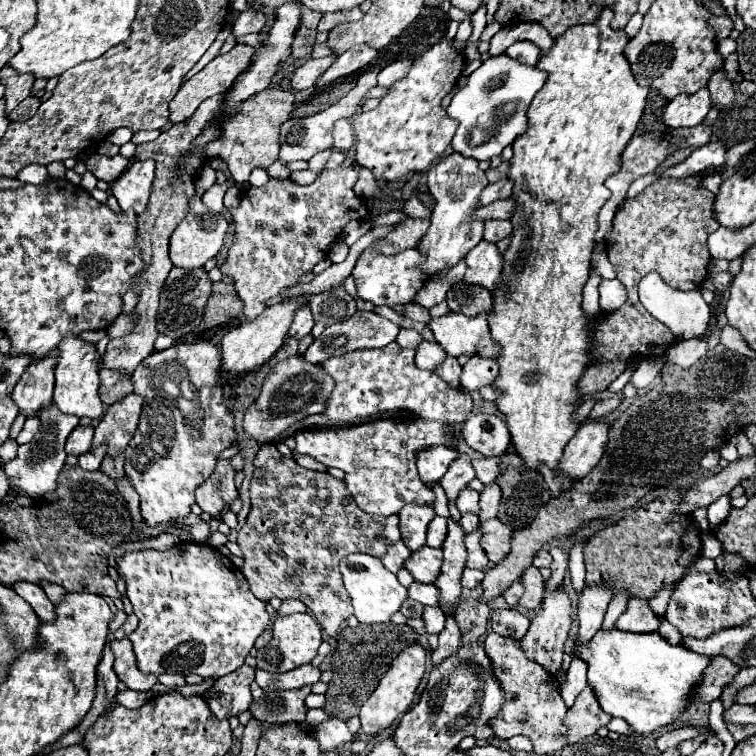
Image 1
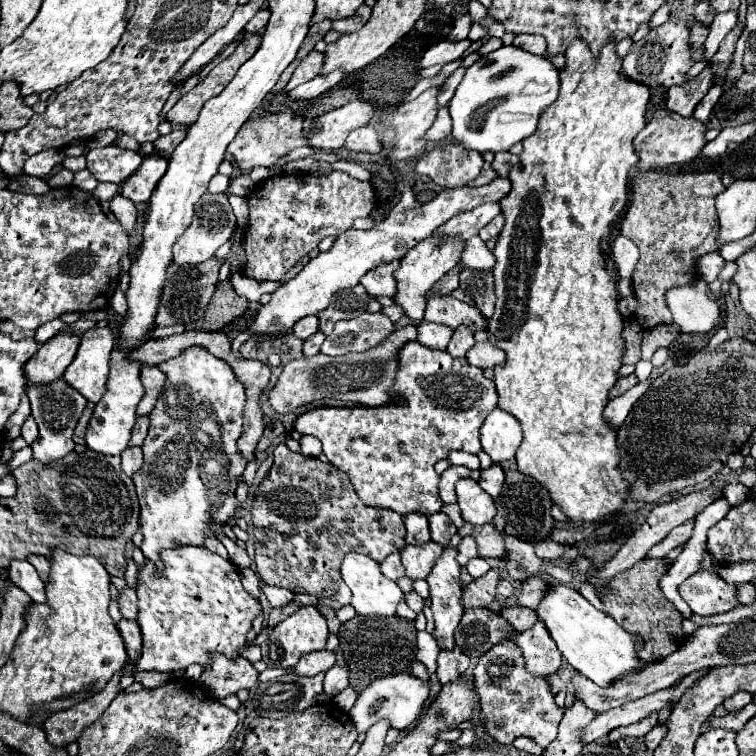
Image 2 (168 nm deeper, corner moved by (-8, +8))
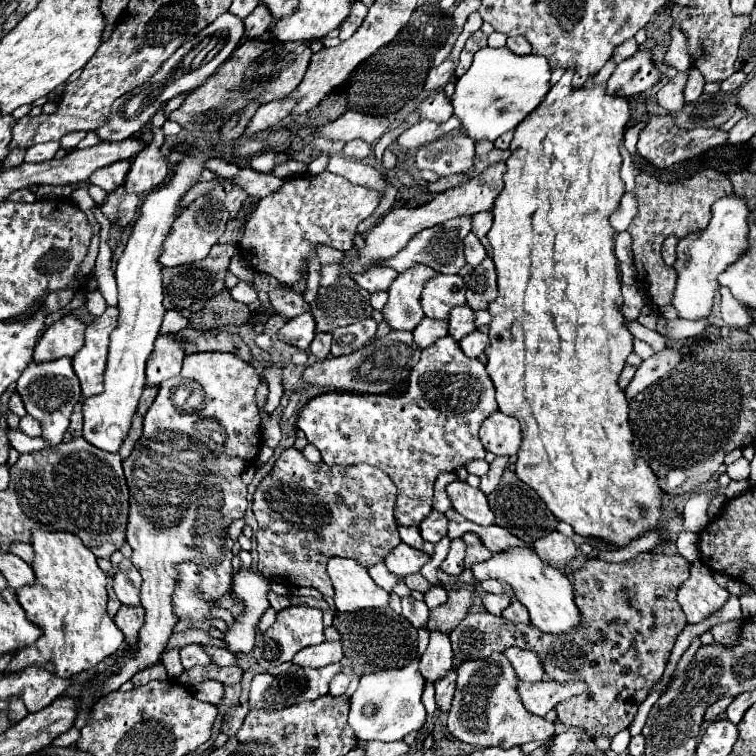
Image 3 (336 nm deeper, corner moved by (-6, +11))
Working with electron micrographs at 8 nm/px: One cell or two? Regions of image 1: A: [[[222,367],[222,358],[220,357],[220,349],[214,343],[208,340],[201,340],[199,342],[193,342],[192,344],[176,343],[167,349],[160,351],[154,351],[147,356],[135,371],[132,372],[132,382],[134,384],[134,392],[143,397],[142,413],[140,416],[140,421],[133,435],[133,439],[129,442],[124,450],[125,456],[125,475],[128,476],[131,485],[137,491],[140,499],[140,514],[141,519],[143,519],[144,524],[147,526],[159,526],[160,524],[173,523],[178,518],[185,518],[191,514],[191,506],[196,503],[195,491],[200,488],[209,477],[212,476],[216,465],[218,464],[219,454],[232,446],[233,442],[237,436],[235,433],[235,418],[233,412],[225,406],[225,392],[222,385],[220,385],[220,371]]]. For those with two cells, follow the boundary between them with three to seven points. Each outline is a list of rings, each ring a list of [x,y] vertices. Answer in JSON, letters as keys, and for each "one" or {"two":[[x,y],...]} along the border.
{"A":"one"}

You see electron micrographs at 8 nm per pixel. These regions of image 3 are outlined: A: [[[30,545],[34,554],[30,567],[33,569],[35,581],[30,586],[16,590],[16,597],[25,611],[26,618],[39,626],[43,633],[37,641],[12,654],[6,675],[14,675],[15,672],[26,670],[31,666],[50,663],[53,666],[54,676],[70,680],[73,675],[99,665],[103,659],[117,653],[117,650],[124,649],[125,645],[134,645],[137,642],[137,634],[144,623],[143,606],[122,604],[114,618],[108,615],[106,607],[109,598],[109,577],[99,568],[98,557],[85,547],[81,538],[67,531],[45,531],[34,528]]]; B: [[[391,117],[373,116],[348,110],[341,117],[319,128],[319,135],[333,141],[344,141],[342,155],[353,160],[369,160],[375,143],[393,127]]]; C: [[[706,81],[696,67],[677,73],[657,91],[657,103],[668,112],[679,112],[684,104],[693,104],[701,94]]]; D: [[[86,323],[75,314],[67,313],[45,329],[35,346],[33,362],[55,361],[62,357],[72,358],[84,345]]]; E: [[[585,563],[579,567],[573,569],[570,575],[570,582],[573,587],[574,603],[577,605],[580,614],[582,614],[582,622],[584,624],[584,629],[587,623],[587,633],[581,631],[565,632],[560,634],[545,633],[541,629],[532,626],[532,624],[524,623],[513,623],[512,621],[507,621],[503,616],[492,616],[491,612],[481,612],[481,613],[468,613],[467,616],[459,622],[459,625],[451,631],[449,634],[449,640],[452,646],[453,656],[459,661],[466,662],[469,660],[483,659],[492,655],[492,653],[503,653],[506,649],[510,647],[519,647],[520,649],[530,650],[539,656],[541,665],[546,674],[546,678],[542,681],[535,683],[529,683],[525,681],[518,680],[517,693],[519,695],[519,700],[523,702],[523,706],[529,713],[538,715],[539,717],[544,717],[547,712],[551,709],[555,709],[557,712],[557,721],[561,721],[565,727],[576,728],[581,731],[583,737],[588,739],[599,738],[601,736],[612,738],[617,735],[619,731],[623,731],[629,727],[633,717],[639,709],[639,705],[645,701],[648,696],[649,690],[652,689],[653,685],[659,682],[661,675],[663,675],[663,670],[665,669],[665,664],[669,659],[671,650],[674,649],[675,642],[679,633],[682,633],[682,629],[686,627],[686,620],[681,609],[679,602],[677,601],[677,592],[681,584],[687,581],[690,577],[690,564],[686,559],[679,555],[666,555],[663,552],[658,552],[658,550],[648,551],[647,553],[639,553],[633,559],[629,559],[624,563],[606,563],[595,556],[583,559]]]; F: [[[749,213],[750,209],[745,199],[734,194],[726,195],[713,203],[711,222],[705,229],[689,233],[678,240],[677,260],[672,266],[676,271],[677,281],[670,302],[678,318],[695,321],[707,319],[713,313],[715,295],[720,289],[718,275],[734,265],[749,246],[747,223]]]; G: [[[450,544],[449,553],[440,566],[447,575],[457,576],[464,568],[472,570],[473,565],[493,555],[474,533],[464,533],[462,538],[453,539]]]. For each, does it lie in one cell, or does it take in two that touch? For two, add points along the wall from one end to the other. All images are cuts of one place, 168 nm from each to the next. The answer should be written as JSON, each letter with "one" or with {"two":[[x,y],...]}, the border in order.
{"A":{"two":[[113,618],[112,621],[122,633],[126,644]]},"B":{"two":[[345,143],[352,138],[361,138],[373,146]]},"C":{"two":[[688,72],[682,89],[683,99],[686,103]]},"D":"one","E":{"two":[[546,678],[559,683],[581,681],[585,685],[578,694],[561,700],[553,707]]},"F":"one","G":{"two":[[462,538],[461,540],[465,545],[464,567]]}}

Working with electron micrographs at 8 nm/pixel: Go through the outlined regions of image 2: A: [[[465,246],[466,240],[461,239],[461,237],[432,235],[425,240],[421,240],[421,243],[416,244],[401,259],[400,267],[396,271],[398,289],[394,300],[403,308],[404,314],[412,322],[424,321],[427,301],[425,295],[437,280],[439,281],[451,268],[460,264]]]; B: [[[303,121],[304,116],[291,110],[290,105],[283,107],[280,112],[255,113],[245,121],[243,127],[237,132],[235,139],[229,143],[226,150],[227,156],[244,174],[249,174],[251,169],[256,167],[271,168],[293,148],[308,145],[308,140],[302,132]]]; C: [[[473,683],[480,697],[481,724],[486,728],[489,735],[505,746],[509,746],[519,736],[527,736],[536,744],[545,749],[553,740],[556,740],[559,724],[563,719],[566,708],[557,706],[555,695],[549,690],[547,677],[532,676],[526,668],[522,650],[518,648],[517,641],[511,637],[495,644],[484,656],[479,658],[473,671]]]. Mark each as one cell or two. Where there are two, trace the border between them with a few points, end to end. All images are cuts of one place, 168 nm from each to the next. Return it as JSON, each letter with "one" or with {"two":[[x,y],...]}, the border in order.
{"A":"one","B":"one","C":"one"}

